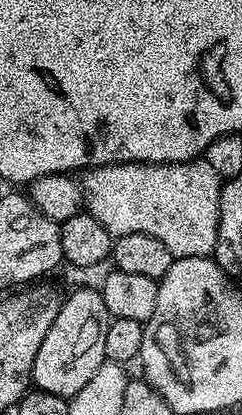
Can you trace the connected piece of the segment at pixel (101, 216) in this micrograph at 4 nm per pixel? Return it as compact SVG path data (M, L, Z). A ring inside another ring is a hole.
M205 160L193 162L118 162L112 166L97 166L82 175L83 201L86 213L92 214L114 236L129 236L141 232L154 236L169 248L172 259L214 255L219 239L219 201L221 179Z

